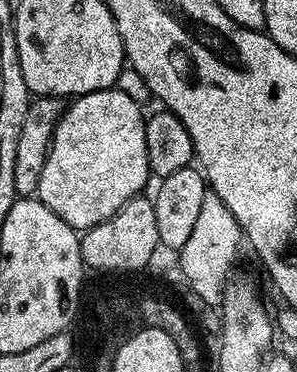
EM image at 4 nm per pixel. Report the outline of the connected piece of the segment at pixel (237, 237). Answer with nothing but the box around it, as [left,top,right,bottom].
[178,189,244,303]

